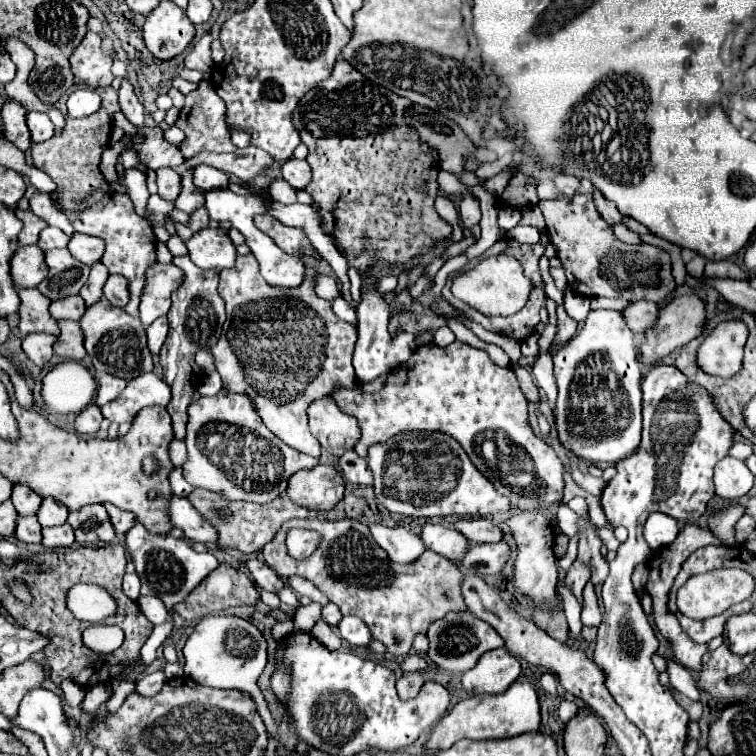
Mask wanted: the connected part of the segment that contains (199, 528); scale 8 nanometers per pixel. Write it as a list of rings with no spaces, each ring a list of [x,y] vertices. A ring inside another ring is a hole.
[[[176,495],[172,497],[170,521],[174,527],[184,529],[188,539],[218,545],[216,529],[212,529],[212,525],[208,525],[208,521],[204,521],[204,517],[200,517],[200,513],[196,513],[194,505],[184,497],[176,497]]]

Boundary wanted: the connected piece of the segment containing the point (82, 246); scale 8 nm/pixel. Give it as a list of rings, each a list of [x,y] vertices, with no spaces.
[[[74,233],[68,243],[68,251],[72,253],[72,257],[84,265],[98,263],[104,255],[104,249],[106,245],[100,237],[90,237],[90,235],[80,235],[80,233]]]

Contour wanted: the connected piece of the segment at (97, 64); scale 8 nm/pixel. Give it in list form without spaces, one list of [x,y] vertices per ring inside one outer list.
[[[88,31],[82,43],[76,47],[76,51],[70,57],[72,73],[76,75],[76,79],[86,83],[92,89],[108,87],[114,79],[110,71],[114,57],[104,53],[100,45],[102,45],[102,37],[98,33]]]

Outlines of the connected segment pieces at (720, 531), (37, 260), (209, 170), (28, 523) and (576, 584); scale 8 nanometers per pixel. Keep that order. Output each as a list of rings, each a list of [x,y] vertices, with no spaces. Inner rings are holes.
[[[730,505],[730,507],[724,507],[720,511],[714,511],[710,517],[708,517],[708,529],[718,535],[718,539],[726,541],[728,545],[734,543],[734,525],[736,521],[744,515],[744,507],[742,505]]]
[[[36,245],[18,247],[12,257],[12,279],[16,287],[38,287],[48,273],[44,251]]]
[[[200,165],[194,175],[192,175],[194,183],[200,187],[200,189],[206,189],[206,191],[212,191],[212,189],[224,189],[228,187],[228,175],[218,171],[216,167],[210,167],[210,165]]]
[[[20,517],[16,525],[16,537],[22,543],[40,543],[42,541],[42,527],[38,523],[38,517]]]
[[[576,559],[570,567],[570,571],[566,573],[566,583],[572,587],[572,591],[578,599],[582,599],[582,589],[588,583],[588,579],[590,579],[590,567]]]

